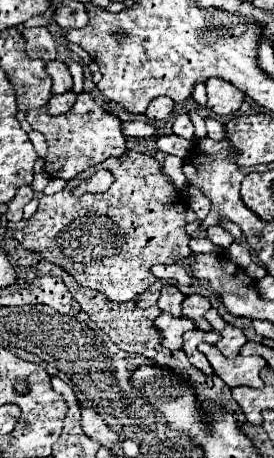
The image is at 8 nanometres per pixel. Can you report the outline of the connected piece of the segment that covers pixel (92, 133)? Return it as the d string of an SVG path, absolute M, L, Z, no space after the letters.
M80 93L74 107L58 117L46 113L44 107L32 109L26 121L34 131L40 131L48 143L48 155L44 161L44 171L50 177L60 177L66 181L76 179L82 171L92 165L102 163L108 157L122 157L126 153L126 137L122 133L122 121L116 115L102 111L88 93Z

